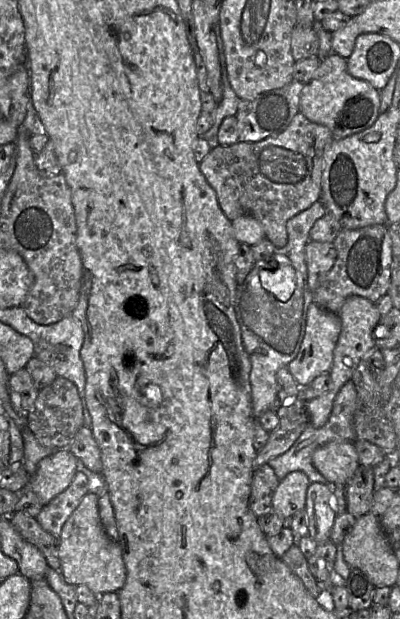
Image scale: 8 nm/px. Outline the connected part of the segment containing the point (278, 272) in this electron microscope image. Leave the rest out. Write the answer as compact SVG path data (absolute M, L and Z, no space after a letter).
M316 201L286 223L287 243L267 259L255 261L244 281L237 283L235 313L244 348L251 361L250 386L253 415L258 418L271 409L277 398L276 374L297 356L306 327L307 311L313 302L307 283L306 245L314 223L325 216L326 208Z

